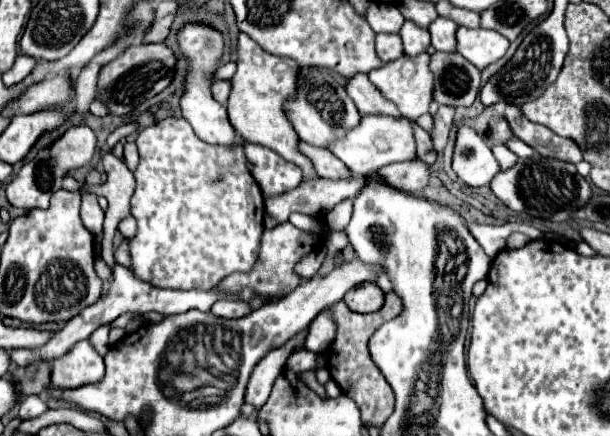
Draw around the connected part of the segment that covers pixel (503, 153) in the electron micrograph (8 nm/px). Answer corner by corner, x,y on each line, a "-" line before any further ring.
504,144
492,146
492,152
494,152
494,156
496,156
496,160
498,160
498,164
500,164
502,170
504,168
510,168
510,164
514,164
514,160
516,160
516,154
510,152

